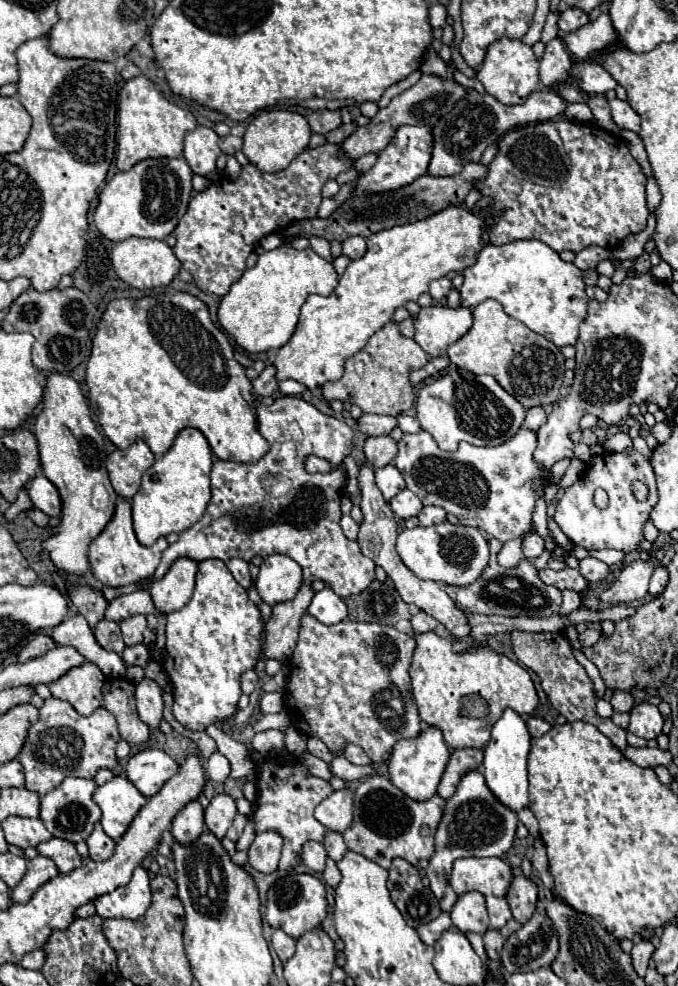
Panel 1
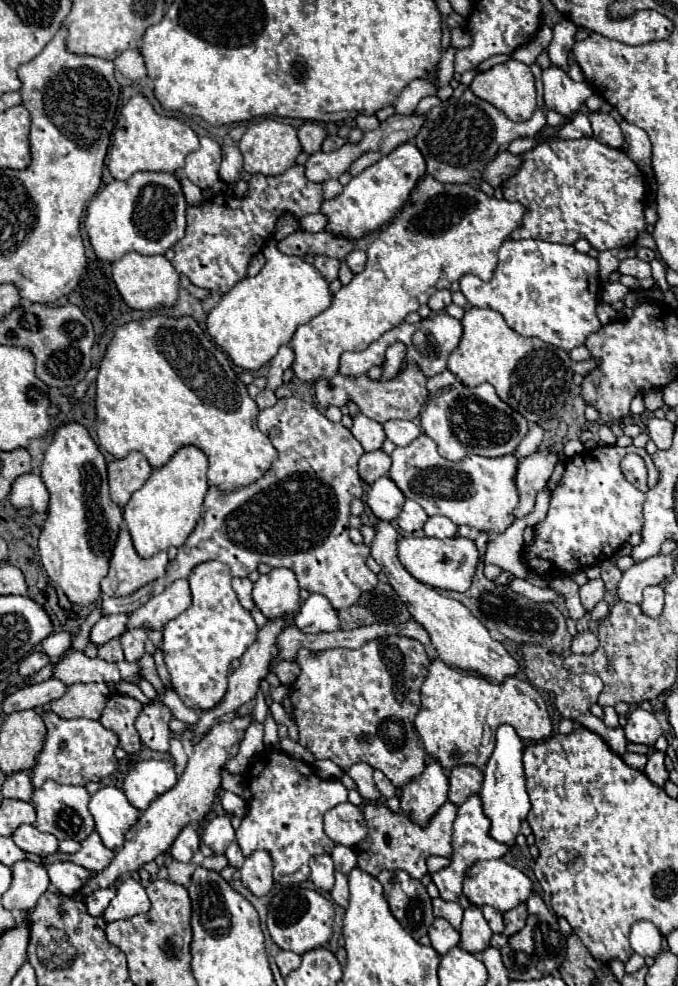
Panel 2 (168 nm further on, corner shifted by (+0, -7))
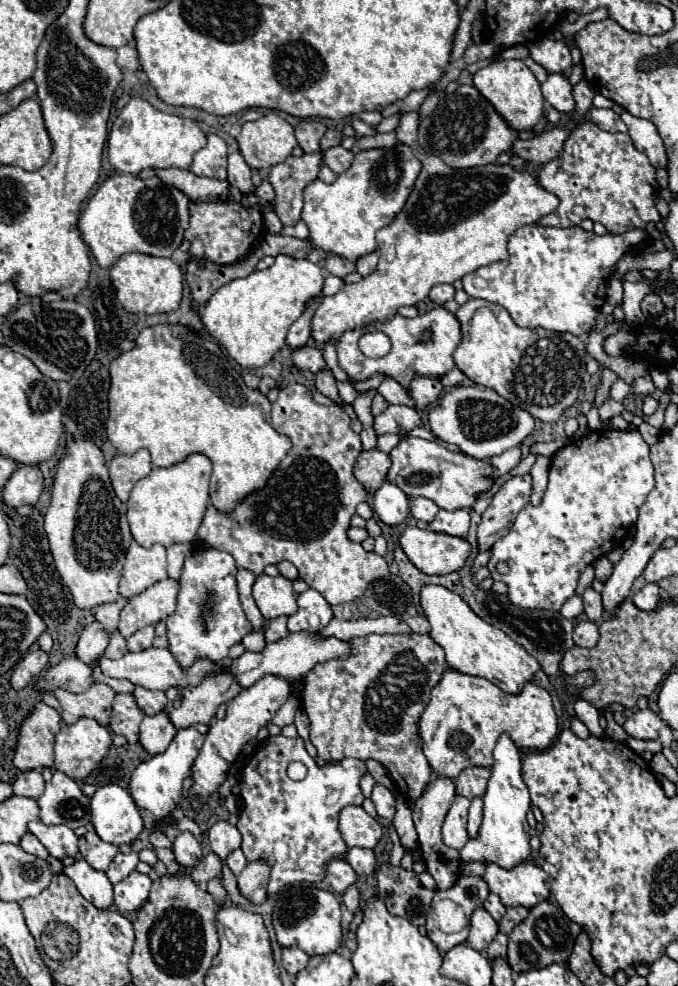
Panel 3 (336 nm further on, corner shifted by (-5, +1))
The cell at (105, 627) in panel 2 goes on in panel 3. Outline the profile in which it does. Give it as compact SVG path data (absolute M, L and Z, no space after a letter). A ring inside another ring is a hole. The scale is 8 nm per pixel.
M97 622L93 624L87 624L77 640L77 646L75 646L75 656L85 662L87 666L93 666L95 660L99 660L107 648L107 642L109 642L109 636L105 630L99 628Z

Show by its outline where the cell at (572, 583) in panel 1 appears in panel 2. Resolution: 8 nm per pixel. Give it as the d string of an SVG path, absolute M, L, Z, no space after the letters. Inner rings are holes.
M514 578L510 582L510 588L514 592L518 592L518 594L530 598L530 600L534 600L534 602L554 602L556 598L560 598L560 594L556 590L552 590L548 586L540 588L540 586L534 586L534 584L526 582L526 580L520 580L520 578Z

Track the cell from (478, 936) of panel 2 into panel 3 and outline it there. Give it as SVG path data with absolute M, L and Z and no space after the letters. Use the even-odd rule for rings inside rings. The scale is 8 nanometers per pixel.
M477 908L471 916L471 930L469 930L469 938L467 944L479 952L487 950L489 942L497 936L499 928L497 922L491 918L491 914L485 908Z

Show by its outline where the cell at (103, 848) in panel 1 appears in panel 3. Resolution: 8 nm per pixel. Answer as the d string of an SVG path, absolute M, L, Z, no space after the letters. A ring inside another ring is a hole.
M89 830L83 838L79 838L79 852L95 870L107 872L109 862L115 858L119 848L115 844L99 840L99 836L95 836L95 832Z

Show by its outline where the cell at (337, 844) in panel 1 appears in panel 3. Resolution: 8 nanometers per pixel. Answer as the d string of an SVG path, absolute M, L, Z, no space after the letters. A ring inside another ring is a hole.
M349 848L347 850L347 858L345 858L351 868L361 876L371 876L377 868L377 858L373 850L365 850L365 848Z

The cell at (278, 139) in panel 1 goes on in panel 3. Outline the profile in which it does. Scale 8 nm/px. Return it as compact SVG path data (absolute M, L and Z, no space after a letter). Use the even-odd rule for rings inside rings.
M265 114L263 118L259 118L255 122L245 122L241 126L237 144L239 144L239 152L249 168L265 170L273 164L283 162L287 156L291 156L291 150L297 146L297 140L293 134L293 126L287 124L279 114Z

